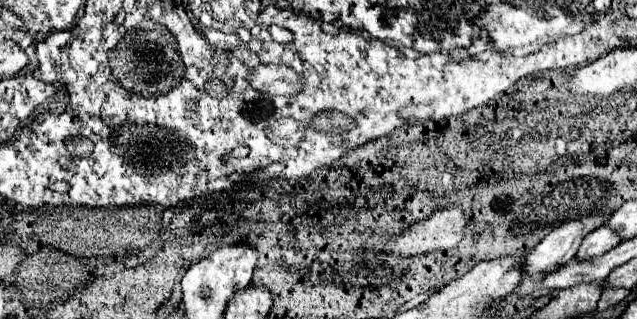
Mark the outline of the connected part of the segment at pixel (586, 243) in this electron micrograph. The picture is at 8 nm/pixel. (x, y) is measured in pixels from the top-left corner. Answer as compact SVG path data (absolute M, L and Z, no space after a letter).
M605 224L599 230L593 230L591 234L587 234L587 238L583 240L583 244L581 244L579 252L577 252L577 258L603 256L603 252L615 248L619 242L621 242L619 234Z

